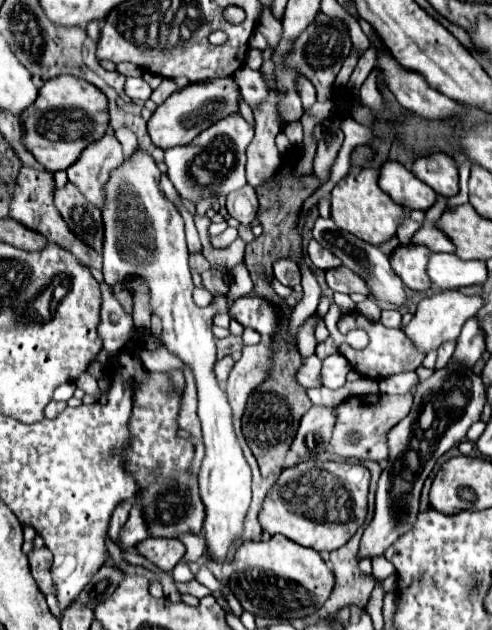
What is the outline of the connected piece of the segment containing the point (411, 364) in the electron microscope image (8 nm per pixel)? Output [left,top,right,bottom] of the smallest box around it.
[339,312,425,378]

